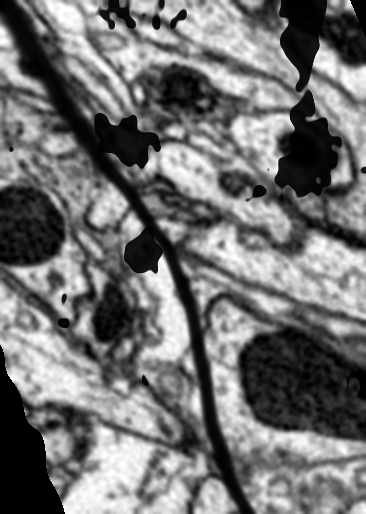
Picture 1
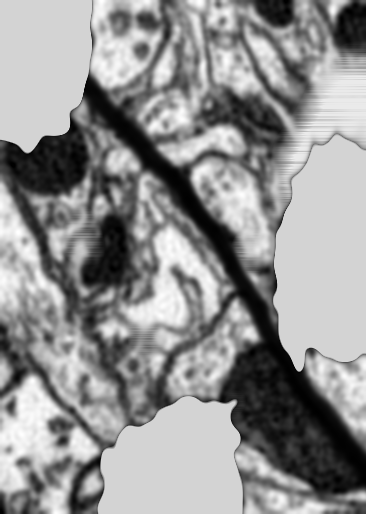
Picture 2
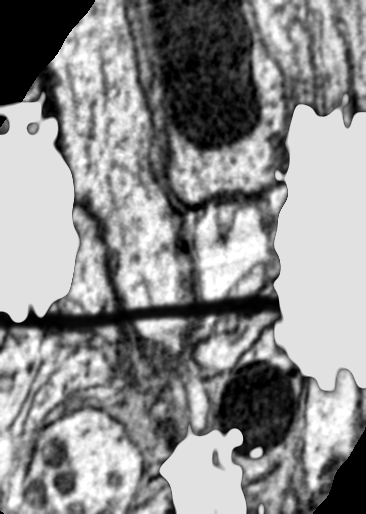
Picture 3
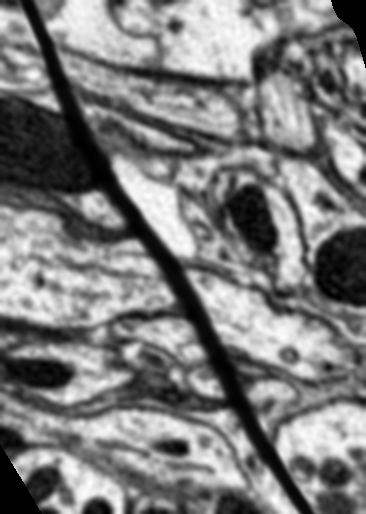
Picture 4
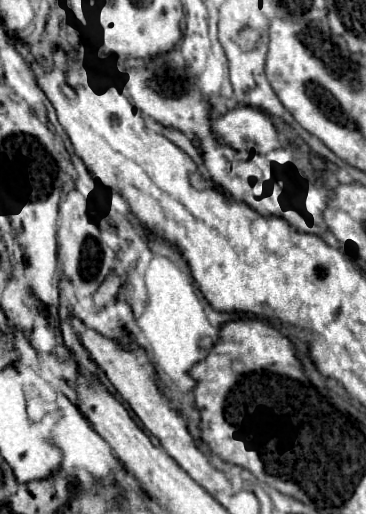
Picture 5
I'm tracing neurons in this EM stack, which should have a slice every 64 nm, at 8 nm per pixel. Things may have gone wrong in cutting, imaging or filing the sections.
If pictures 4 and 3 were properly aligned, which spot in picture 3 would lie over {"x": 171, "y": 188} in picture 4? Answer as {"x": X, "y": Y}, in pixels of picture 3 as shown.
{"x": 260, "y": 247}

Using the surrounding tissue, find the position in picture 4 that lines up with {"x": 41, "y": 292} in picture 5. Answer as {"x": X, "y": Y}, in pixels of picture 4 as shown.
{"x": 283, "y": 160}

